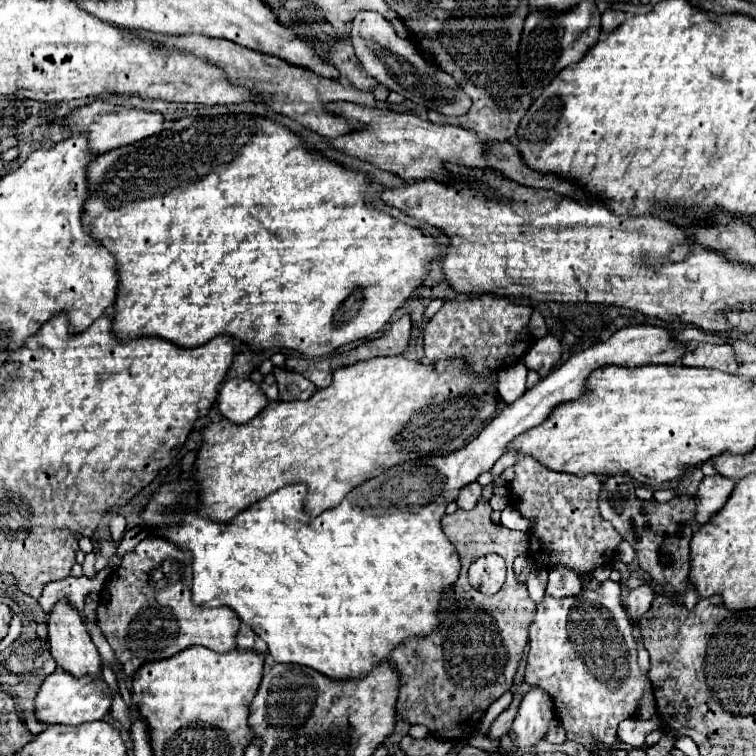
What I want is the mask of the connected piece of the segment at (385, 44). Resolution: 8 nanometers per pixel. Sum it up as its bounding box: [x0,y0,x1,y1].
[350,12,470,116]

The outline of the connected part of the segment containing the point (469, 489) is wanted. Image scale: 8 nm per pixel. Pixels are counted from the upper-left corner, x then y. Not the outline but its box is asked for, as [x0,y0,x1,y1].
[456,482,482,510]

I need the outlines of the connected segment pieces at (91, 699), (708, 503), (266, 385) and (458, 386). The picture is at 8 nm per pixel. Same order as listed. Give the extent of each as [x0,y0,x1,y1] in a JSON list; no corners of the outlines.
[[36,670,112,726],[694,474,734,526],[259,373,278,400],[196,356,498,522]]

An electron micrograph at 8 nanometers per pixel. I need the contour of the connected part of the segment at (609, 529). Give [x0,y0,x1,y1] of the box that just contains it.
[508,454,622,576]

